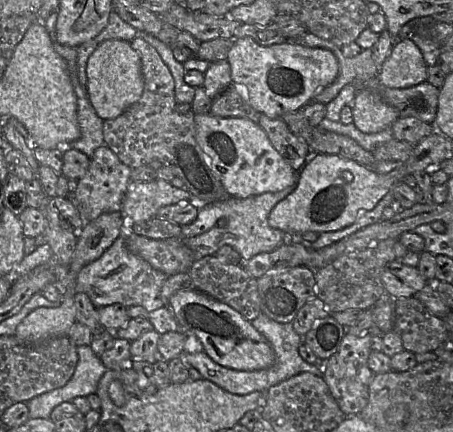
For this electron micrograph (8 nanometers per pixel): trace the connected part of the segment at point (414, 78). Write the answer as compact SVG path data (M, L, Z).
M409 40L393 45L376 79L387 88L409 88L426 82L427 65L418 47Z

